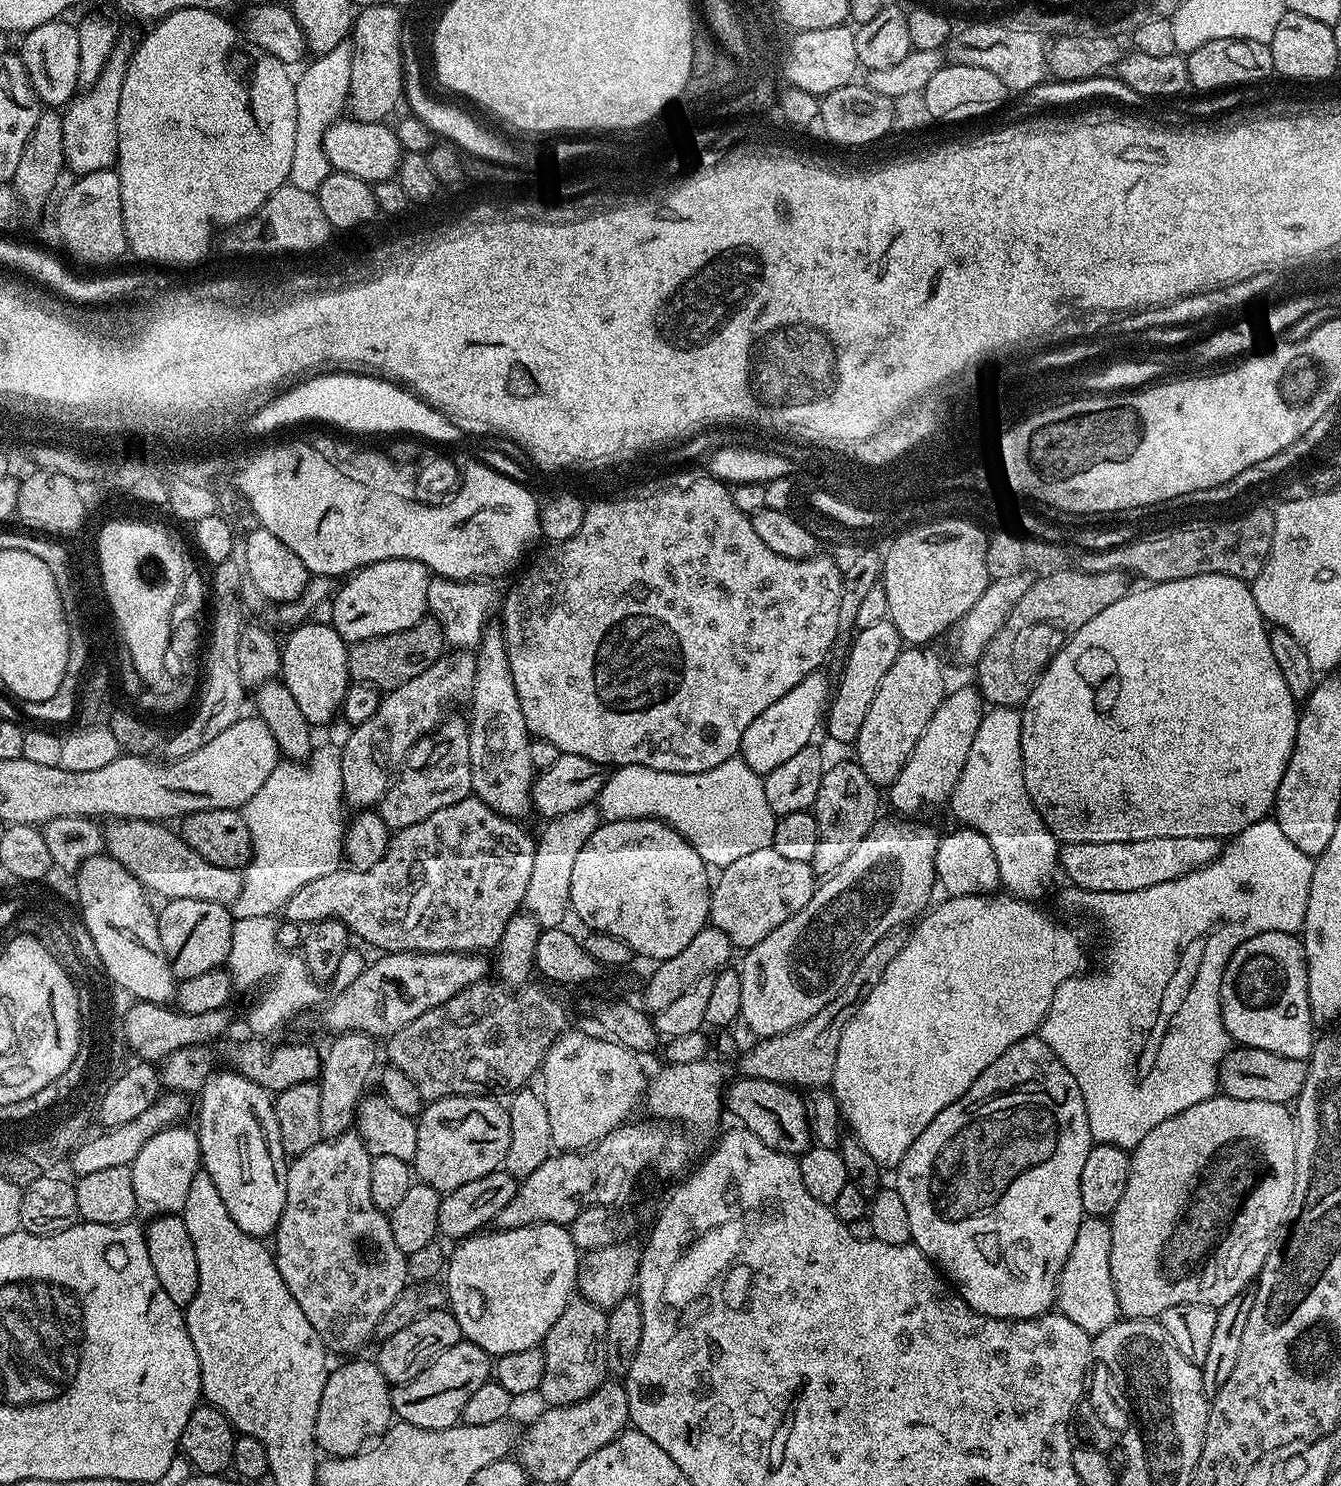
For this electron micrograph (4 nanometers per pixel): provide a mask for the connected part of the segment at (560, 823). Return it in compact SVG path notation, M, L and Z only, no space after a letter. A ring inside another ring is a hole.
M587 804L570 814L551 817L544 828L544 833L536 840L536 865L534 874L530 874L530 886L526 886L523 907L535 916L541 929L559 928L565 922L564 915L569 915L570 874L574 874L574 862L578 859L578 850L586 846L590 834L598 830L602 823L599 807Z

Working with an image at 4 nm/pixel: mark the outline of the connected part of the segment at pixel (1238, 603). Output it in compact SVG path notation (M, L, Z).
M1198 574L1194 578L1171 580L1161 584L1148 584L1140 586L1137 590L1129 591L1127 596L1118 598L1114 606L1106 606L1086 626L1079 628L1075 634L1068 637L1063 648L1056 653L1050 663L1044 668L1044 673L1038 678L1034 690L1025 698L1020 712L1020 725L1022 726L1022 762L1024 763L1024 777L1026 790L1030 794L1030 802L1038 810L1038 814L1045 820L1046 826L1056 836L1061 845L1077 844L1078 842L1138 842L1139 840L1153 840L1154 838L1186 838L1187 836L1214 836L1217 838L1231 838L1236 836L1246 826L1254 826L1254 822L1265 819L1273 811L1278 794L1278 786L1282 782L1282 774L1286 774L1286 766L1290 762L1290 754L1294 750L1296 737L1296 722L1298 719L1298 702L1290 694L1290 686L1282 679L1282 670L1278 670L1278 662L1270 650L1269 625L1264 615L1258 610L1258 602L1254 602L1251 587L1245 581L1227 576L1226 574Z

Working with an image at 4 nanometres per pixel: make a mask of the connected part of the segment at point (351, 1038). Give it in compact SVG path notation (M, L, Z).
M341 1032L323 1053L318 1083L320 1097L318 1098L320 1118L324 1136L331 1138L341 1136L349 1131L356 1122L356 1109L360 1107L365 1095L364 1083L372 1076L372 1067L376 1064L376 1044L373 1037L365 1032Z

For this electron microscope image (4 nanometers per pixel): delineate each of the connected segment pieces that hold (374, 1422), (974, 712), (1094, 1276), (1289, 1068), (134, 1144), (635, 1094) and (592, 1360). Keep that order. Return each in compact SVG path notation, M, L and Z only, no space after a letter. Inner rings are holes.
M360 1358L349 1359L352 1361L341 1368L333 1367L326 1378L326 1386L322 1386L322 1402L318 1402L316 1419L316 1447L328 1458L355 1456L394 1423L392 1388L387 1378L371 1359L356 1359Z
M975 687L956 688L947 693L944 701L934 710L934 718L922 730L922 738L918 738L918 746L914 746L914 754L906 762L902 774L890 785L886 792L886 800L897 808L899 815L904 818L916 818L923 808L932 808L935 804L947 805L952 798L958 778L962 774L962 766L966 766L966 758L970 754L970 746L974 746L974 738L978 734L978 726L986 711L986 701Z
M1085 1215L1056 1283L1055 1307L1060 1315L1070 1318L1074 1326L1082 1326L1091 1337L1115 1324L1120 1316L1118 1294L1114 1292L1114 1278L1110 1276L1111 1238L1112 1225L1105 1217Z
M1236 1046L1220 1064L1219 1091L1230 1098L1253 1100L1254 1102L1274 1102L1291 1105L1299 1096L1306 1082L1307 1063L1298 1058L1282 1058L1282 1054L1270 1054L1270 1050Z
M168 1092L153 1102L150 1110L138 1114L138 1118L134 1118L134 1122L126 1122L122 1126L109 1128L94 1135L70 1156L72 1168L76 1171L75 1175L81 1177L86 1174L95 1174L97 1170L107 1170L109 1166L131 1165L132 1160L138 1158L138 1150L142 1150L142 1146L146 1146L146 1142L150 1142L150 1138L154 1138L154 1134L158 1134L166 1127L179 1125L183 1121L180 1119L188 1112L188 1100L187 1095Z
M569 1030L558 1037L544 1056L542 1095L550 1114L553 1149L561 1152L587 1150L629 1119L646 1092L646 1076L640 1073L637 1053L611 1038L599 1040Z
M574 1298L566 1306L566 1310L562 1310L562 1315L559 1316L558 1322L554 1322L554 1326L550 1326L550 1334L546 1334L544 1343L544 1357L546 1358L546 1374L542 1374L542 1382L540 1383L540 1391L538 1393L539 1399L542 1398L543 1402L548 1406L566 1406L574 1402L582 1402L582 1398L586 1398L590 1394L594 1394L594 1390L601 1388L609 1379L610 1373L606 1366L606 1322L608 1321L608 1313L605 1309L594 1306L594 1302L585 1300L583 1298Z

